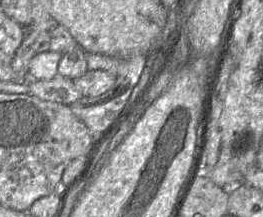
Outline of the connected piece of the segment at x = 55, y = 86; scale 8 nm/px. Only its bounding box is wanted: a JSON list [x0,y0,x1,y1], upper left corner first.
[27,74,82,106]

